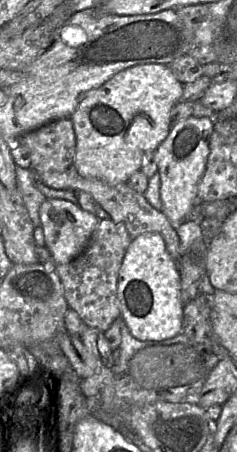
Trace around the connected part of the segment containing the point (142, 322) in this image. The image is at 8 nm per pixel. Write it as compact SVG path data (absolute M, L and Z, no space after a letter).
M145 233L132 239L119 271L117 298L120 317L136 339L162 341L182 333L181 277L160 234Z

